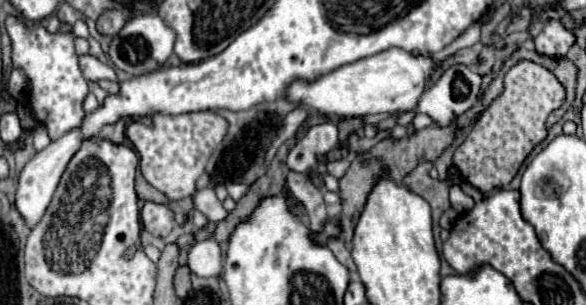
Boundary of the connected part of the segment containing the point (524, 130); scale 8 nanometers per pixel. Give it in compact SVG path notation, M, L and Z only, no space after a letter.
M519 61L505 73L503 93L487 107L471 133L453 153L453 163L461 175L483 193L509 185L525 157L547 137L545 121L549 113L563 103L565 89L549 69L533 61Z

